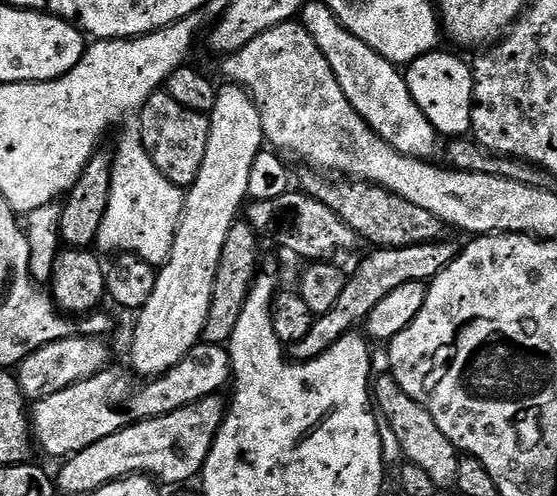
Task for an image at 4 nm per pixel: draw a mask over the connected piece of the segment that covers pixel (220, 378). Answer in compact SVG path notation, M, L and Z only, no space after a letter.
M198 344L177 365L170 367L170 371L151 380L141 379L128 367L109 367L82 383L66 387L66 391L58 391L58 395L35 402L30 409L32 435L39 452L41 449L48 457L67 459L127 425L148 417L170 415L178 407L220 393L223 385L231 381L232 354L222 345Z

